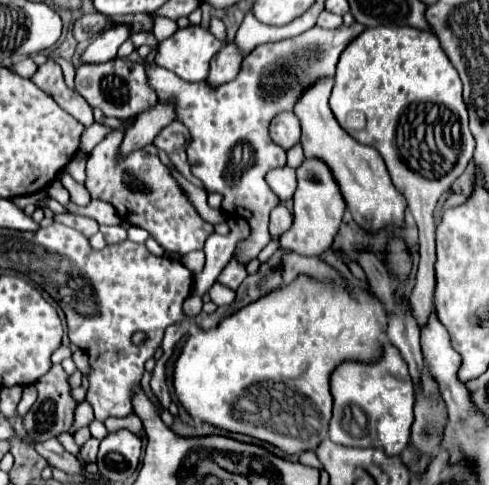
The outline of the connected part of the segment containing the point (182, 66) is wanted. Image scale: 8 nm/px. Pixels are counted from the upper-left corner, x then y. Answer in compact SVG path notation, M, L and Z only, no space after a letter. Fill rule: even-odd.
M189 25L159 43L155 63L173 71L183 81L203 81L209 71L209 61L221 45L209 29Z

